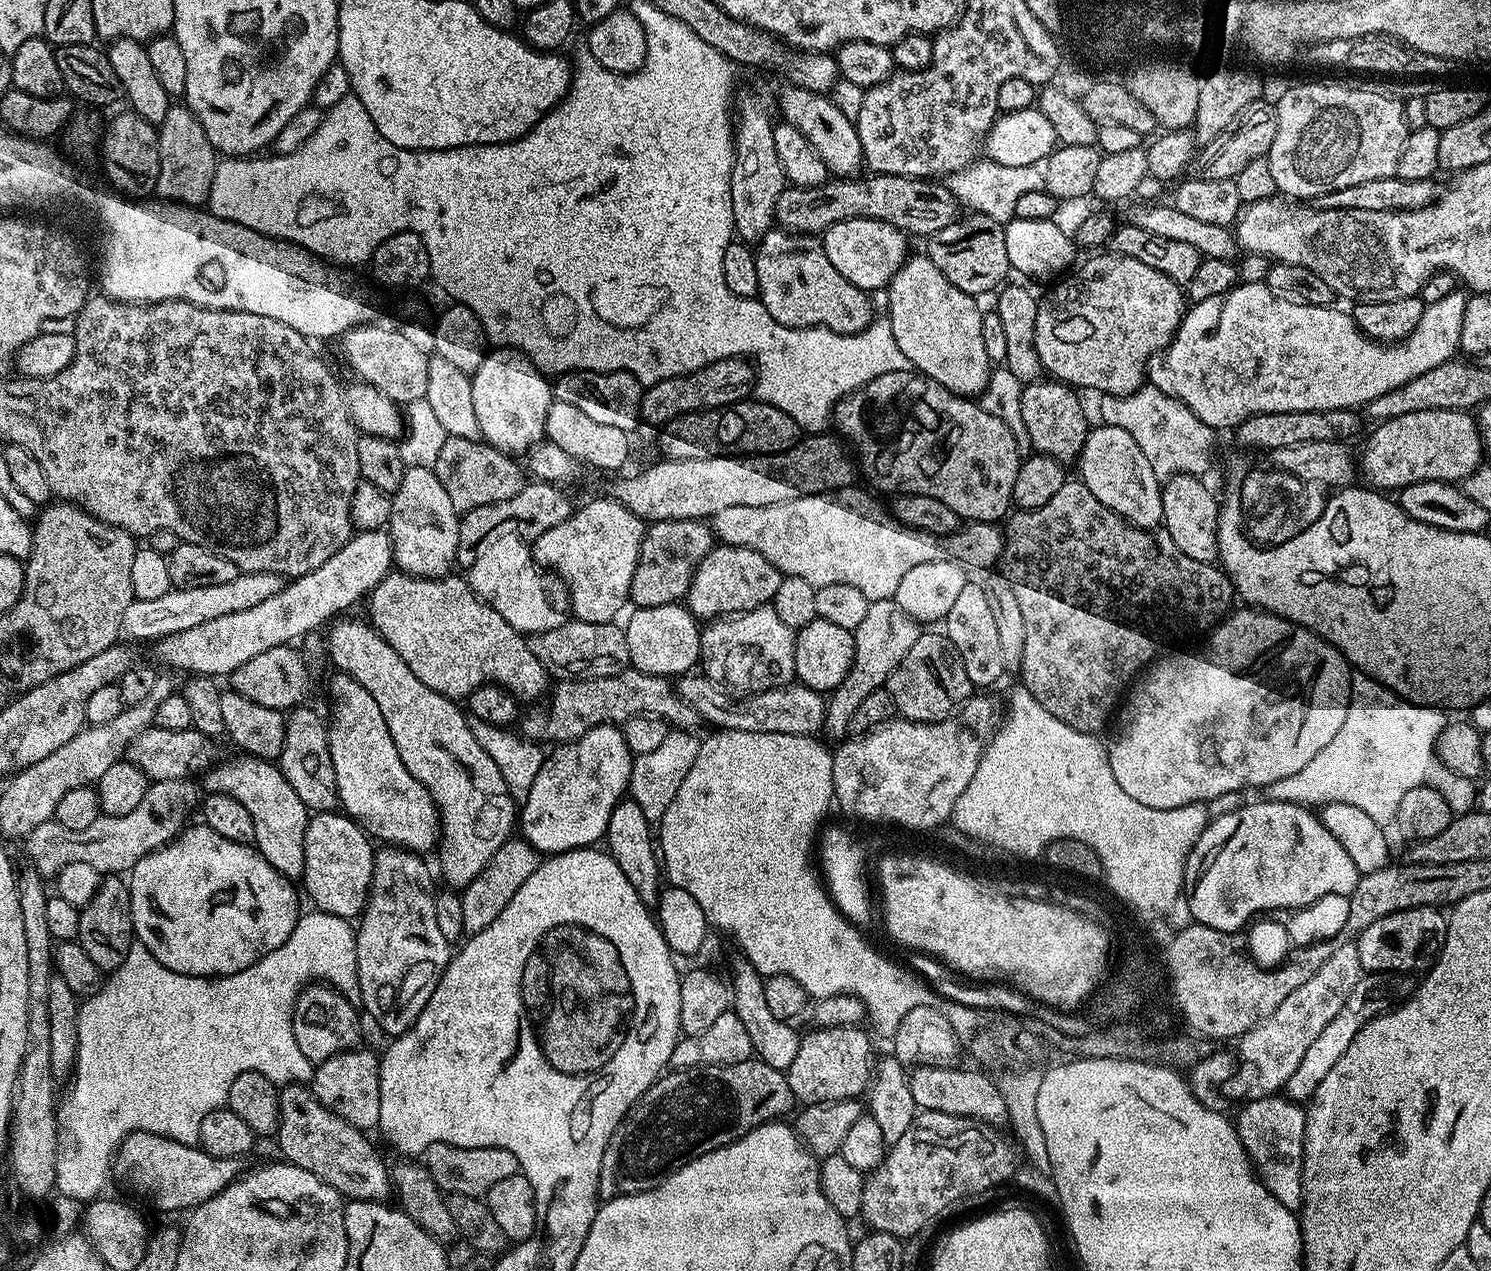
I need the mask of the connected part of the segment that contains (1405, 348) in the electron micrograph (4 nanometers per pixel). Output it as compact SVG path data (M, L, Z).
M1263 282L1256 284L1237 283L1224 296L1218 298L1206 298L1206 302L1192 304L1185 311L1184 319L1181 320L1176 336L1168 345L1163 355L1157 354L1148 362L1146 380L1170 398L1184 403L1206 426L1215 430L1228 428L1235 429L1237 424L1246 418L1258 414L1274 414L1275 412L1305 412L1306 410L1338 410L1339 408L1359 409L1368 404L1374 398L1387 394L1389 390L1398 390L1398 386L1406 386L1410 378L1418 378L1418 374L1426 374L1426 370L1434 370L1434 366L1442 366L1447 360L1453 359L1460 352L1460 339L1462 338L1462 317L1466 315L1468 296L1463 291L1457 290L1446 294L1446 298L1433 304L1425 304L1422 318L1418 318L1418 326L1404 340L1395 342L1381 342L1365 336L1356 326L1355 320L1347 311L1336 308L1337 306L1325 306L1323 304L1305 304L1295 298L1287 296L1275 296Z

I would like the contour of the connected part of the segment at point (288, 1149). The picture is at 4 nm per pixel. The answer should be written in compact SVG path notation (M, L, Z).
M303 1083L283 1085L279 1089L280 1101L280 1121L274 1133L274 1140L280 1143L280 1152L285 1161L289 1164L297 1164L302 1170L310 1170L314 1178L322 1178L334 1190L338 1190L340 1195L348 1200L378 1200L387 1201L393 1195L392 1174L389 1165L384 1165L382 1157L376 1153L376 1148L367 1140L365 1133L359 1128L350 1126L342 1118L338 1118L312 1092L311 1087Z

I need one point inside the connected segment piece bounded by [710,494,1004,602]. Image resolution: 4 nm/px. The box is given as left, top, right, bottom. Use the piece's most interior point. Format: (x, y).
(821, 538)

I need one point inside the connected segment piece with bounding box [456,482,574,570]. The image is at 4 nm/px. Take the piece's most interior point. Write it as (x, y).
(538, 507)

